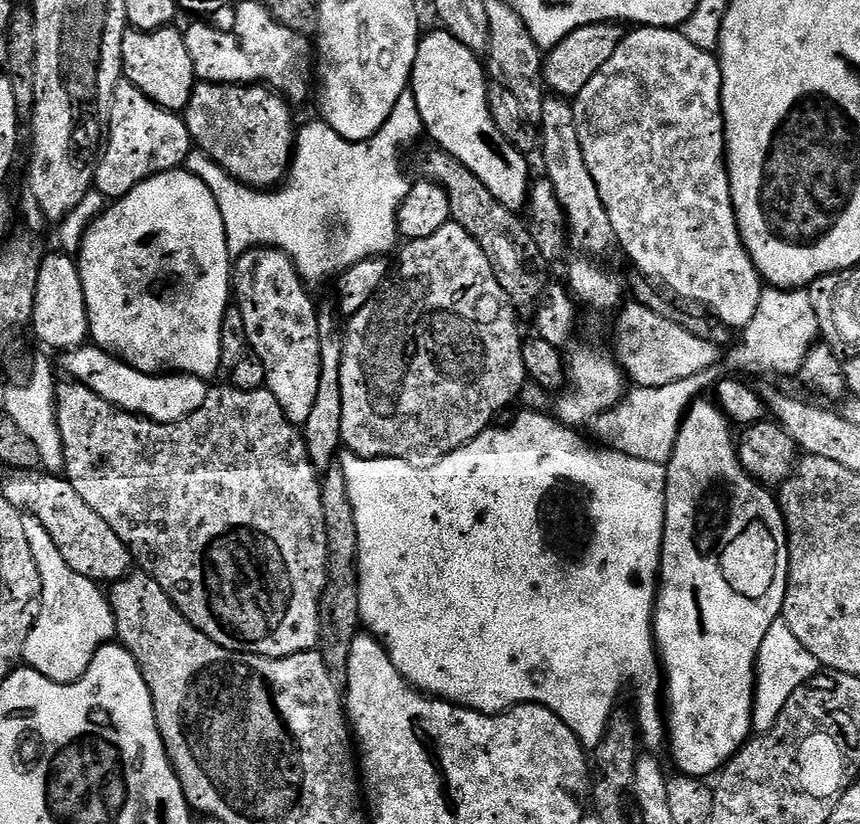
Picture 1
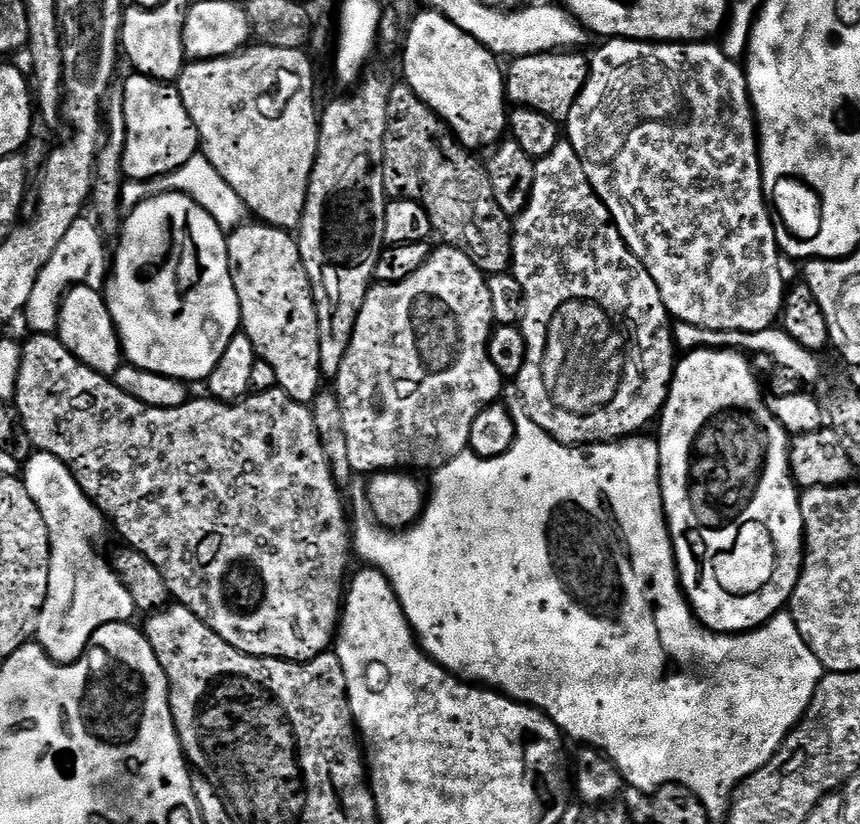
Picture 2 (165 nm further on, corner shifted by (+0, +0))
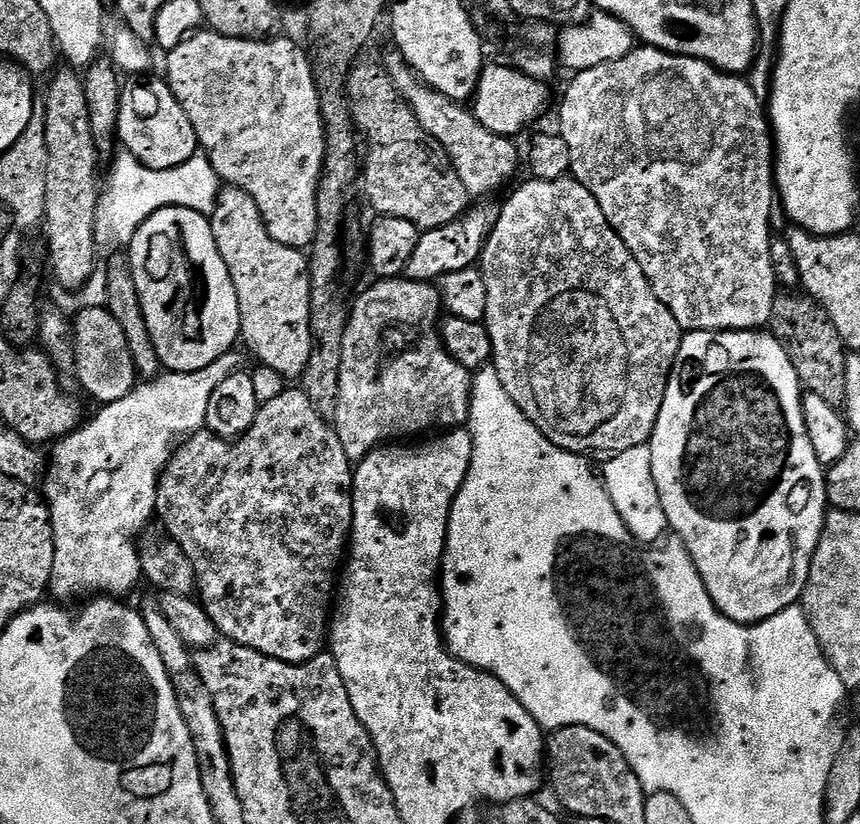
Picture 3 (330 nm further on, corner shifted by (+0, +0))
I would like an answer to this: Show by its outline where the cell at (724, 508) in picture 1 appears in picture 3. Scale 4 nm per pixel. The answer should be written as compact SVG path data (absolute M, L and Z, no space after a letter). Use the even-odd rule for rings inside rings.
M767 331L688 332L680 341L678 358L666 386L666 398L652 431L652 473L662 510L666 510L670 526L678 534L678 538L682 538L716 609L739 624L759 624L761 620L768 620L774 614L793 607L803 597L810 574L810 562L824 529L824 519L830 511L826 494L826 468L821 464L818 454L814 454L814 446L806 430L803 401L802 385L786 350Z

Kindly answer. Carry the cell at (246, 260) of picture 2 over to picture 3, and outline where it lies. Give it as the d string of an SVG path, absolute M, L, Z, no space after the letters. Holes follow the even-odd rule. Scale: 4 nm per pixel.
M221 187L210 219L218 254L222 254L238 294L242 344L270 370L278 370L285 378L303 377L312 349L308 256L270 238L254 198L241 188Z

